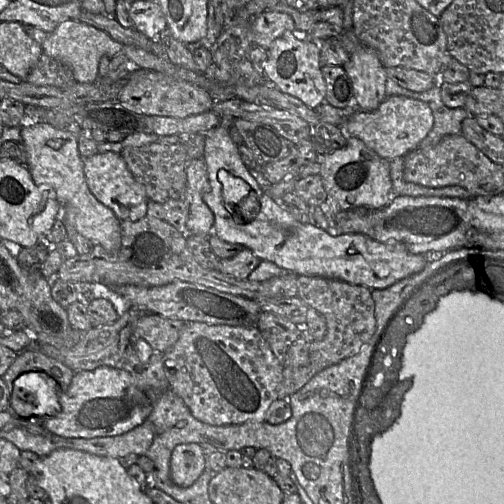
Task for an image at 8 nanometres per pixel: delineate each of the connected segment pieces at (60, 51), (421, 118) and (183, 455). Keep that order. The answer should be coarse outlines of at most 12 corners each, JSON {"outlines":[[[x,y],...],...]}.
{"outlines":[[[77,19],[60,22],[42,53],[68,65],[76,82],[99,79],[102,56],[122,44]],[[387,97],[341,125],[389,161],[415,150],[432,127],[429,106]],[[197,443],[175,446],[170,477],[191,486],[207,468]]]}

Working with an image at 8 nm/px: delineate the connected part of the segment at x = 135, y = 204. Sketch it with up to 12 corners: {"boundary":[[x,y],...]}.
{"boundary":[[120,154],[85,158],[92,195],[119,221],[146,217],[149,199]]}

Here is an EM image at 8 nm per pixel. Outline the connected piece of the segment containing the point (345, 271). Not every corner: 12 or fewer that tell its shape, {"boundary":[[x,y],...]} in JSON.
{"boundary":[[228,129],[205,134],[211,235],[294,275],[384,289],[444,254],[298,222]]}

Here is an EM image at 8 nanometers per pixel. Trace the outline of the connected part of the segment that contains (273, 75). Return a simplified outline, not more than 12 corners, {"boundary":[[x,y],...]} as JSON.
{"boundary":[[285,32],[264,78],[311,109],[325,101],[318,41]]}

